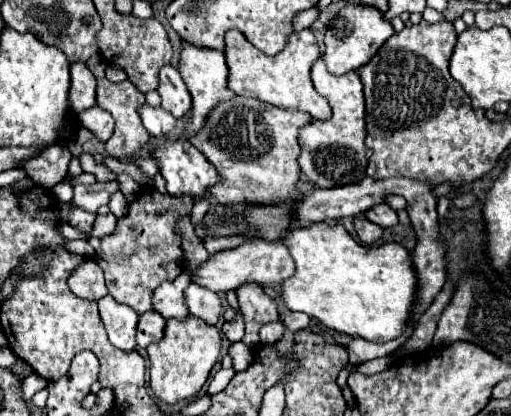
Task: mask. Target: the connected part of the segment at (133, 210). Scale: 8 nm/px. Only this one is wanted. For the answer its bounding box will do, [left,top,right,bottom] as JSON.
[93,191,193,315]

